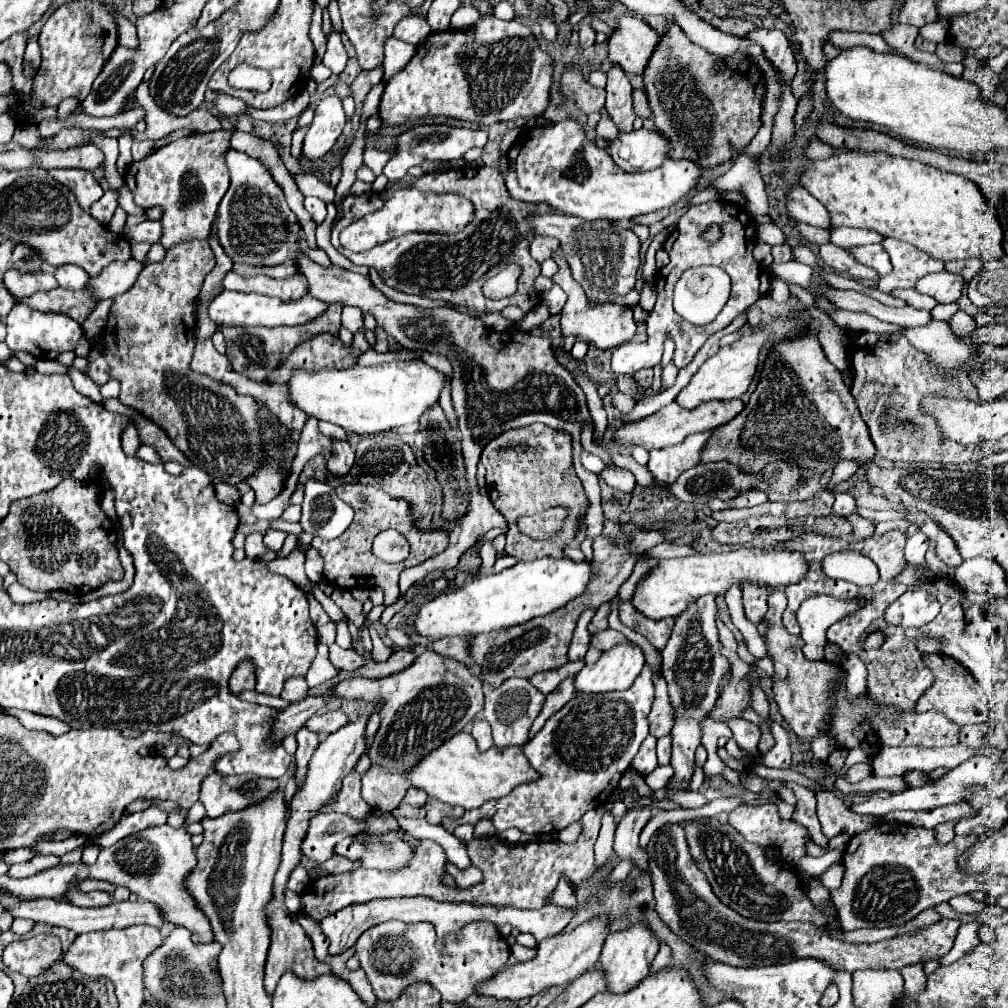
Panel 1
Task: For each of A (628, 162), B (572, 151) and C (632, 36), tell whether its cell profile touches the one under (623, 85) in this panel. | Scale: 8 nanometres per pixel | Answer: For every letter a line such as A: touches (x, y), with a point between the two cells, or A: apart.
A: touches (626, 132)
B: apart
C: touches (621, 67)

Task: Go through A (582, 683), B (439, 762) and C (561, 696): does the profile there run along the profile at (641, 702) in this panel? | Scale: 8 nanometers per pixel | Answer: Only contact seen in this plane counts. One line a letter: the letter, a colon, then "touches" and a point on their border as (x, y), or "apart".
A: touches (614, 690)
B: touches (526, 783)
C: touches (552, 714)

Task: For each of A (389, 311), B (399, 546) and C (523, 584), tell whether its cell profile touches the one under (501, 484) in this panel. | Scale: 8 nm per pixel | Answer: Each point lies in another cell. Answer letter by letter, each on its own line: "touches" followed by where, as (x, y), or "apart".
A: touches (571, 454)
B: apart
C: touches (542, 556)

